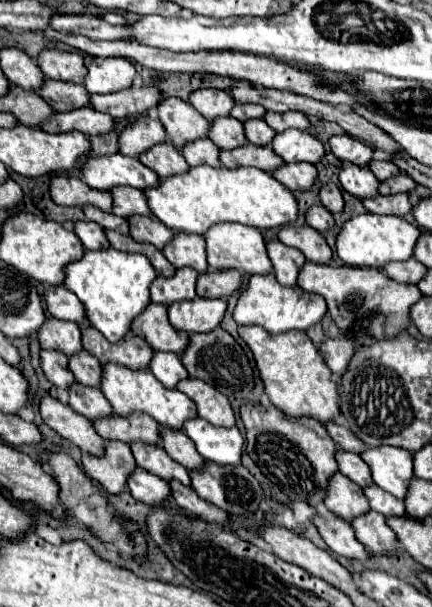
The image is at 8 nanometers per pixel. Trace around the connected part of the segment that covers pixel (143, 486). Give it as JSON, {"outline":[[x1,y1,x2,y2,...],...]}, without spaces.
{"outline":[[137,468,129,476,129,492,135,500,143,502,145,506,155,506,155,508,163,506,171,498,171,486,165,480,151,476,143,468]]}

